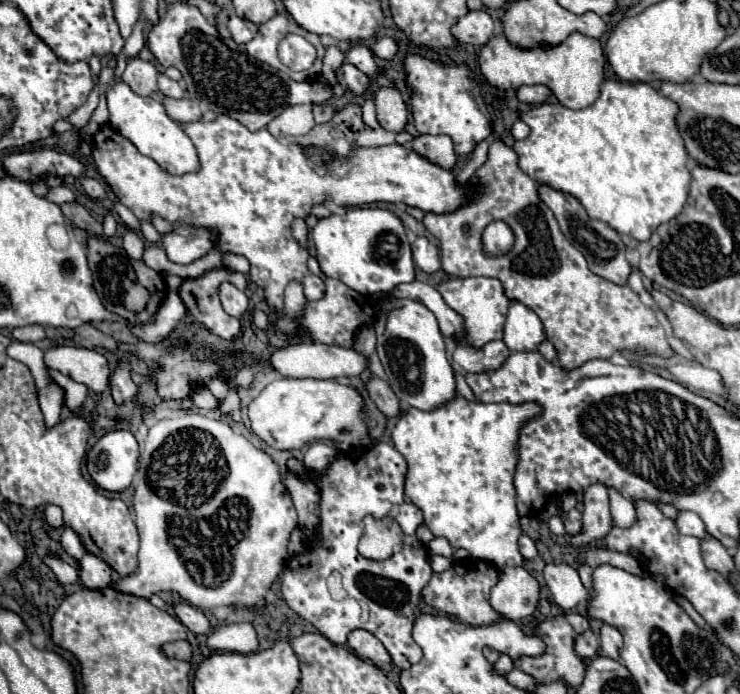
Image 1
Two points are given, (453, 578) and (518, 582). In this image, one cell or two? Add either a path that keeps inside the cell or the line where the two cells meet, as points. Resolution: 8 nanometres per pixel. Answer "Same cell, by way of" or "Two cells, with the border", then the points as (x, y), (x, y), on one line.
Two cells, with the border (499, 568), (500, 578), (498, 584), (491, 590), (490, 605), (492, 605), (492, 607), (498, 613), (500, 613), (500, 615), (503, 618)

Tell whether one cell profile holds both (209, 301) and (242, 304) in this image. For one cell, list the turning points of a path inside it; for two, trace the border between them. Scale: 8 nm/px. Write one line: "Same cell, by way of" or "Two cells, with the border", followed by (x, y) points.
Two cells, with the border (242, 320), (236, 319), (224, 311), (219, 290), (223, 282), (233, 283), (237, 288), (244, 290)

